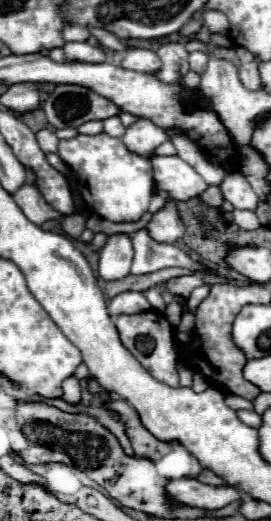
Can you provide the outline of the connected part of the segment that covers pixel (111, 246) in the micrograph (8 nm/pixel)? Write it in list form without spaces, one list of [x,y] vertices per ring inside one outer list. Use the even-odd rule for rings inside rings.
[[[114,234],[100,250],[98,274],[102,280],[122,280],[130,274],[132,264],[132,240],[126,234]]]

